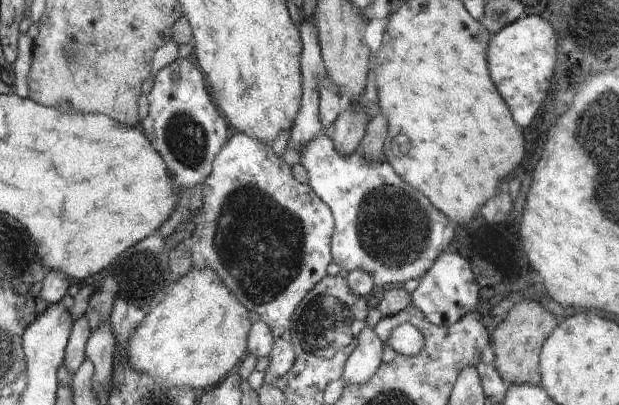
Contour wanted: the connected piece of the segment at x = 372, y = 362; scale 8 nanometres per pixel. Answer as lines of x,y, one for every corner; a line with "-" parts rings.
365,326
359,333
357,348
351,352
343,367
342,381
345,384
361,386
378,371
381,366
384,342
374,329

